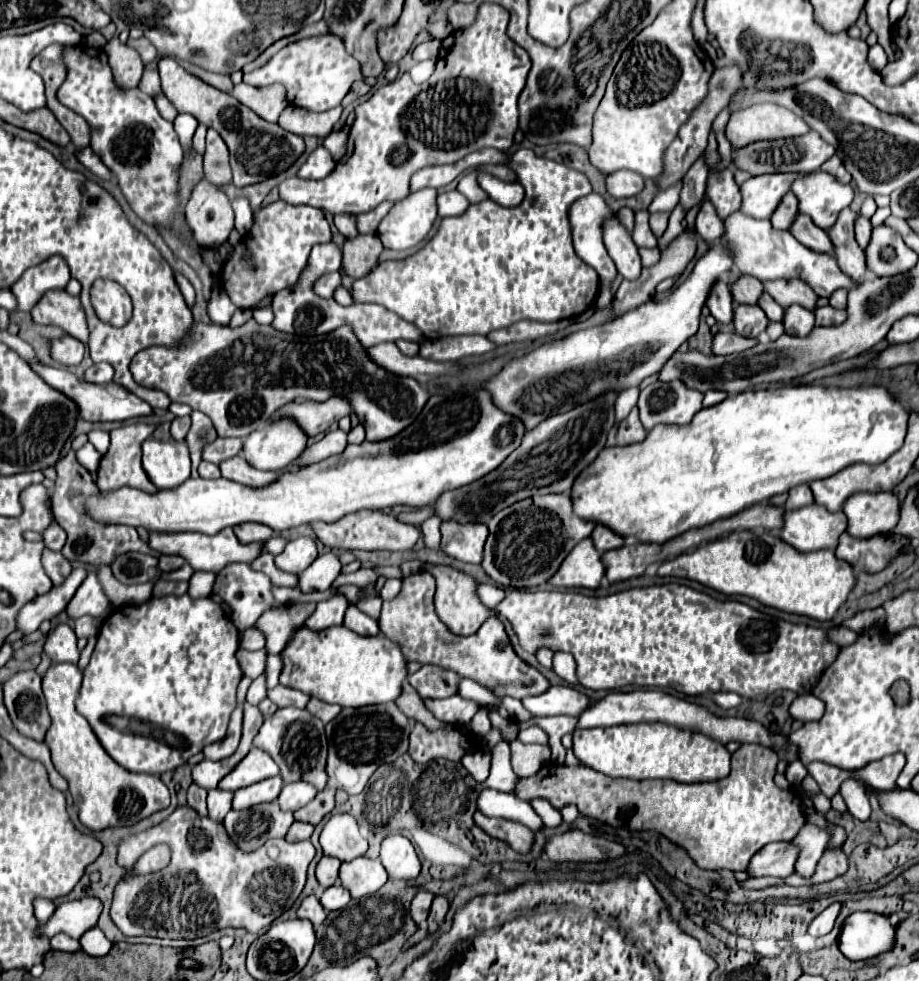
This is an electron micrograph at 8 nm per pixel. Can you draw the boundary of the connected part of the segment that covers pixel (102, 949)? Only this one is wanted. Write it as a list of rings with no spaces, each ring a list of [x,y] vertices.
[[[95,926],[91,930],[87,930],[83,936],[81,936],[81,950],[91,954],[91,956],[105,956],[109,950],[111,950],[111,942],[105,938],[105,934]]]

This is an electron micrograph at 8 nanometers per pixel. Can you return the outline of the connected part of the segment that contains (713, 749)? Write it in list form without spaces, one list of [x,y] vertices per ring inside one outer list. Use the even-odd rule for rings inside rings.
[[[619,724],[609,728],[589,728],[573,732],[573,754],[577,760],[611,778],[669,778],[677,782],[709,782],[729,776],[727,748],[705,734],[677,730],[665,724]]]

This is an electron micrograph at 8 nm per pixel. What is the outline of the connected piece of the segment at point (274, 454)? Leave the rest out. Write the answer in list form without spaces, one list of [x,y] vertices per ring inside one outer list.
[[[293,418],[281,422],[267,422],[261,430],[255,430],[243,442],[245,460],[259,470],[283,470],[293,462],[307,446],[307,434],[301,434],[301,426]]]

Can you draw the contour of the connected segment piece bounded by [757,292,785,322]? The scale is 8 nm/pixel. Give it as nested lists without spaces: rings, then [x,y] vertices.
[[[761,294],[761,302],[757,302],[761,308],[763,308],[763,312],[767,314],[767,318],[769,320],[775,320],[775,322],[781,322],[783,320],[783,314],[785,314],[785,308],[783,306],[779,306],[769,294]]]

